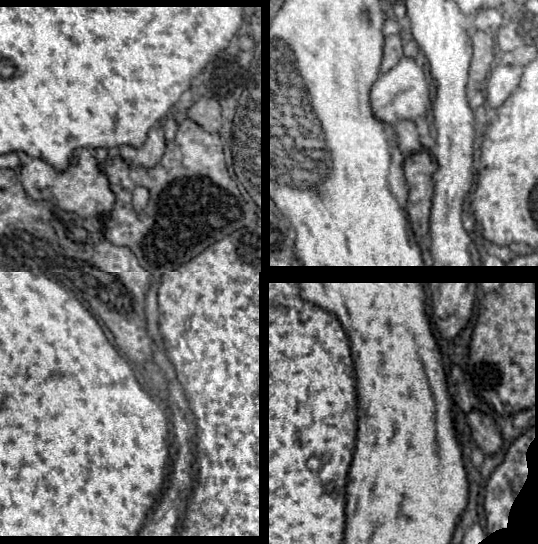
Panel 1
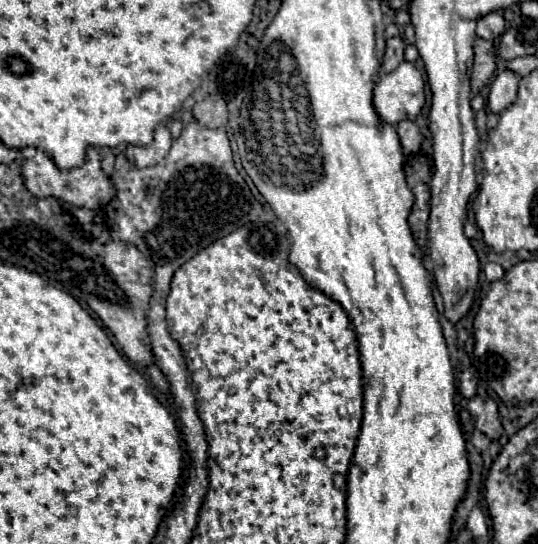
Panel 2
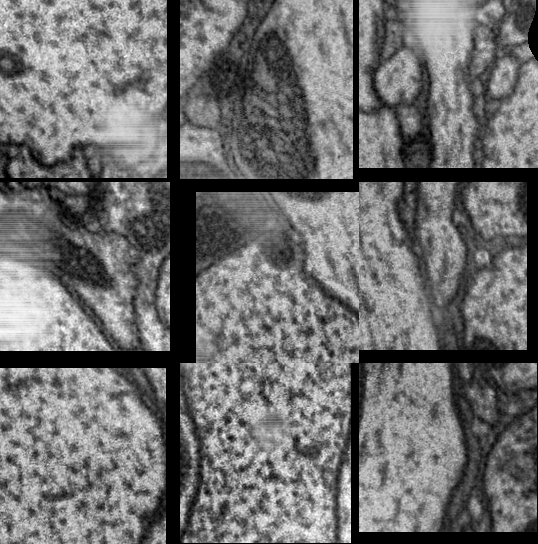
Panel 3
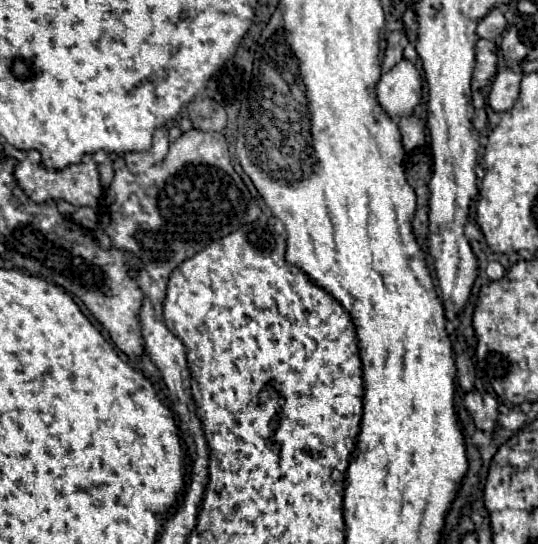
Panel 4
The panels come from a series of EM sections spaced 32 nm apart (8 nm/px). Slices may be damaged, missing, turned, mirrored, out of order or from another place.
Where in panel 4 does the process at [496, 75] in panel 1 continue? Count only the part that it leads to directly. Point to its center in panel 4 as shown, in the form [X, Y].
[505, 91]

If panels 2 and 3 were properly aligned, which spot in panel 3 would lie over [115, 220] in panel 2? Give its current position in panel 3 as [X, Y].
[105, 207]

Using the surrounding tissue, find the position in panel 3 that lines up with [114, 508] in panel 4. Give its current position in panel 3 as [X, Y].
[100, 513]

